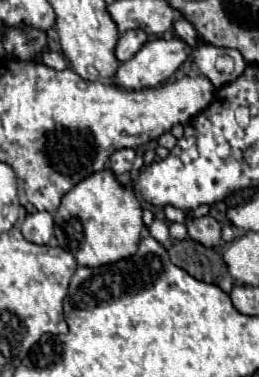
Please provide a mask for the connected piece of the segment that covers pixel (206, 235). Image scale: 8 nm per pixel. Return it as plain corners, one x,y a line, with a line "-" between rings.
186,216
184,220
186,228
188,228
188,236
204,246
212,246
216,248
220,244
220,224
212,218
212,216

